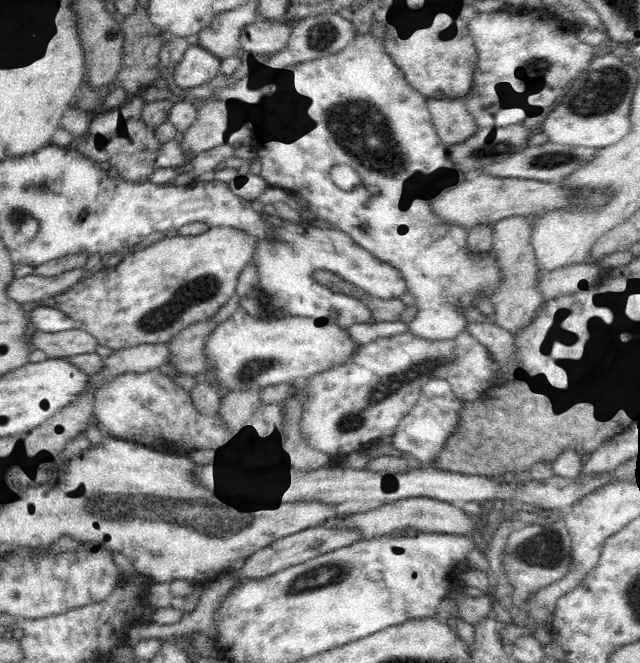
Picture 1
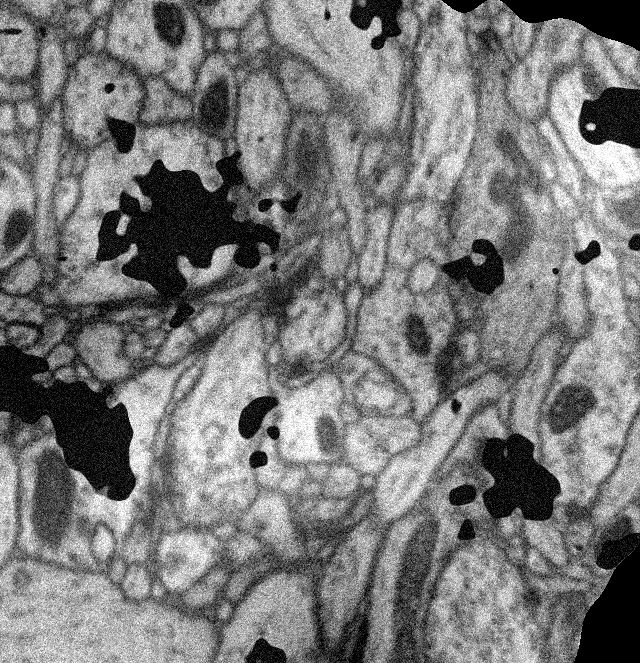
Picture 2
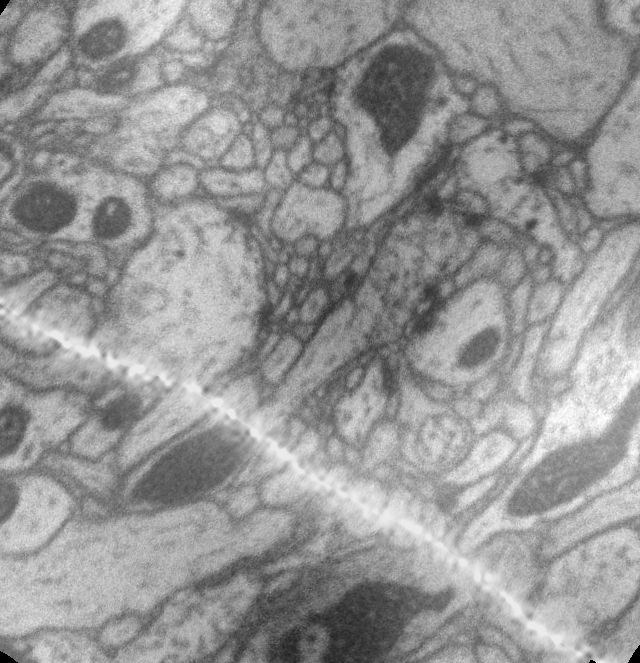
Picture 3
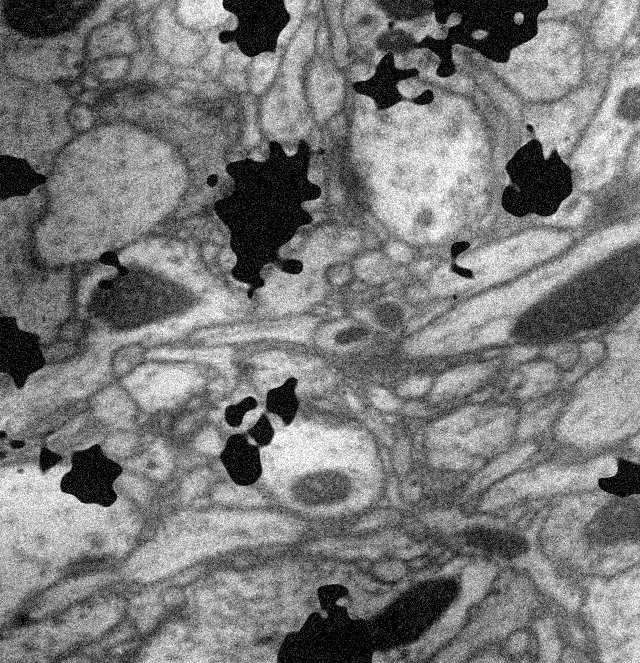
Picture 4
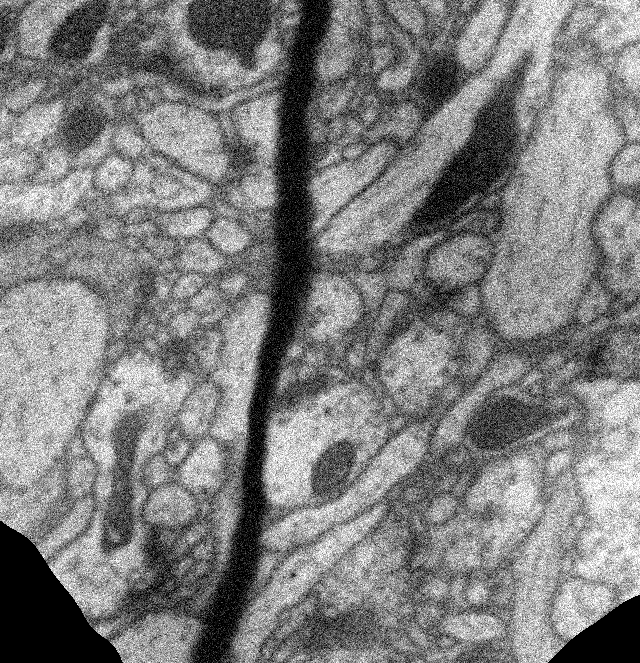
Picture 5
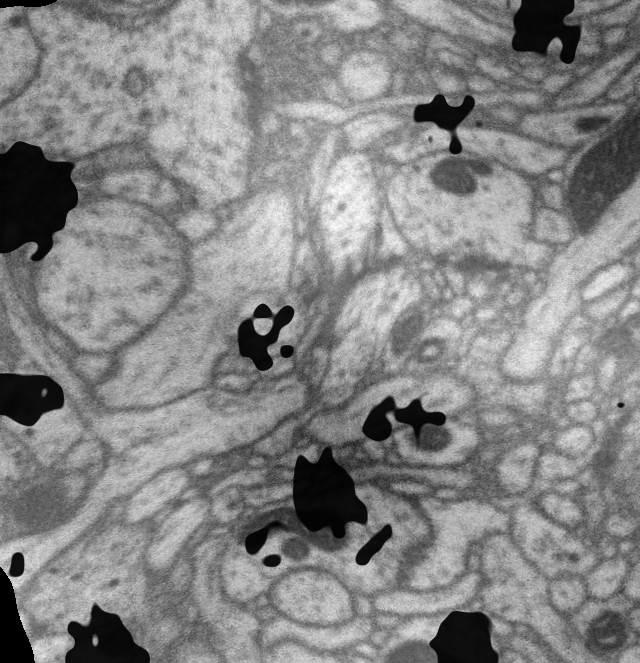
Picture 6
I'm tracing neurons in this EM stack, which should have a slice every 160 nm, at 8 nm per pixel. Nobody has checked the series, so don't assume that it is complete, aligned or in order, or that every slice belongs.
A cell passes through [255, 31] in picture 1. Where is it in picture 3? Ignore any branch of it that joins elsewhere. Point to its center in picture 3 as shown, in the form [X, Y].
[175, 181]

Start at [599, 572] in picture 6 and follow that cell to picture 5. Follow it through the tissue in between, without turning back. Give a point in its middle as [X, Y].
[113, 173]

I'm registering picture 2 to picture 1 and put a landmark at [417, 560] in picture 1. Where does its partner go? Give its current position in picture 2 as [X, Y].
[596, 351]

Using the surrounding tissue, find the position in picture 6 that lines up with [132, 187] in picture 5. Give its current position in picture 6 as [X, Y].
[575, 567]

